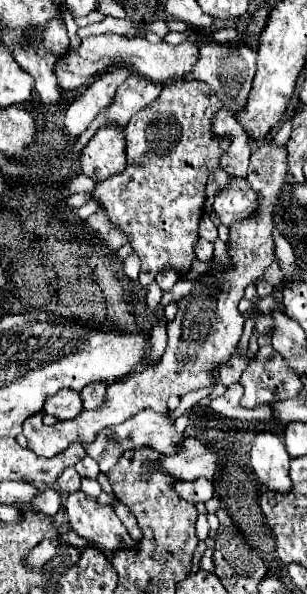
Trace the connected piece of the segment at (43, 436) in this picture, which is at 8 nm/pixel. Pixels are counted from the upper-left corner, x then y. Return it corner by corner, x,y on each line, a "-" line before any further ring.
265,144
253,152
247,182
259,194
259,210
253,218
233,224
231,236
227,242
229,252
229,268
219,260
209,260
209,272
201,274
191,292
179,300
177,314
167,324
167,350
157,366
151,370
143,370
123,382
117,382
107,388
105,402
95,410
83,410
77,418
69,422
57,422
55,426
43,424
43,412
31,416
23,424
23,434
27,436
27,448
41,458
53,458
63,452
69,444
81,442
89,444
97,438
103,428
113,424
121,424
143,408
153,408
155,412
167,412
167,400
171,396
181,398
187,392
205,388
211,384
211,370
219,368
227,358
237,350
239,338
243,334
243,314
239,312
239,300
249,284
253,284
259,276
263,276
265,268
275,260
273,254
273,210
279,200
279,192
285,184
287,176
287,150
275,144

